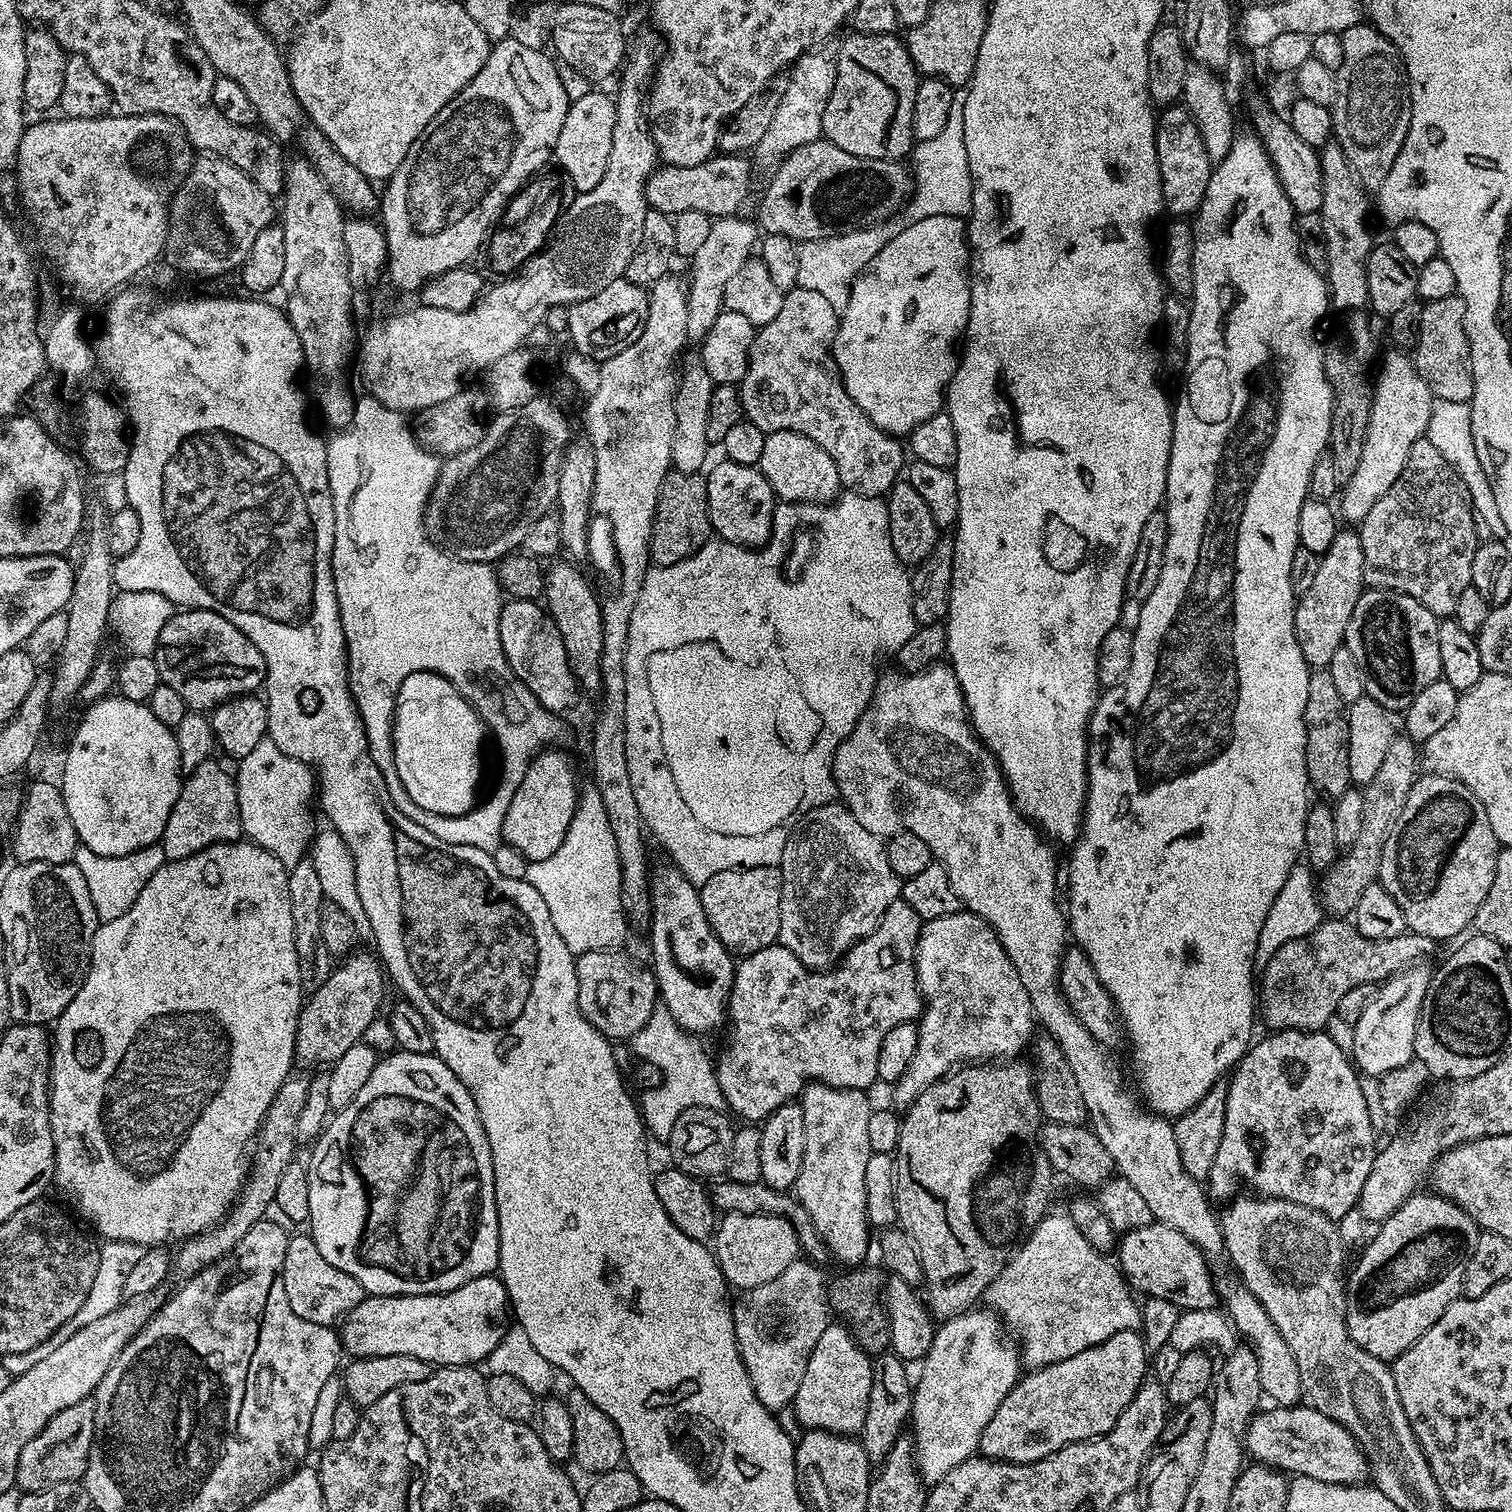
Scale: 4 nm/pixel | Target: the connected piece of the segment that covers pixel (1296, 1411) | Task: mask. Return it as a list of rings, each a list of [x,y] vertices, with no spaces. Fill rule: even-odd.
[[[1272,1406],[1269,1412],[1263,1412],[1253,1416],[1243,1437],[1253,1461],[1292,1476],[1318,1478],[1318,1482],[1360,1484],[1369,1479],[1368,1459],[1358,1442],[1341,1424],[1326,1418],[1317,1408]]]

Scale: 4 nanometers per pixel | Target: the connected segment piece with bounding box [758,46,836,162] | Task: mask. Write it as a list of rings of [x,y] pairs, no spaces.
[[[828,46],[809,50],[796,59],[787,76],[788,85],[780,92],[778,110],[774,110],[770,130],[766,130],[758,149],[758,155],[764,160],[772,160],[771,162],[779,162],[794,150],[798,150],[798,146],[806,146],[810,142],[821,139],[824,131],[822,114],[834,90],[836,52],[828,49]]]

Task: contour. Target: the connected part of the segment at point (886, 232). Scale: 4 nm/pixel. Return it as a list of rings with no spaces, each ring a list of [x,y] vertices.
[[[873,226],[803,241],[798,250],[799,287],[823,294],[837,314],[844,312],[846,302],[850,302],[852,283],[860,277],[874,254],[878,254],[878,250],[882,250],[882,246],[886,246],[886,242],[893,235],[893,229],[888,229],[888,226]]]

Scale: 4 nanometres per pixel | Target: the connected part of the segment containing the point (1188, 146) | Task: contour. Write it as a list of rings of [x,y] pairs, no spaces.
[[[1177,102],[1159,109],[1156,117],[1156,157],[1164,208],[1172,211],[1173,217],[1191,217],[1200,209],[1202,198],[1206,198],[1206,186],[1210,186],[1214,164],[1202,146],[1194,118],[1183,103]]]

